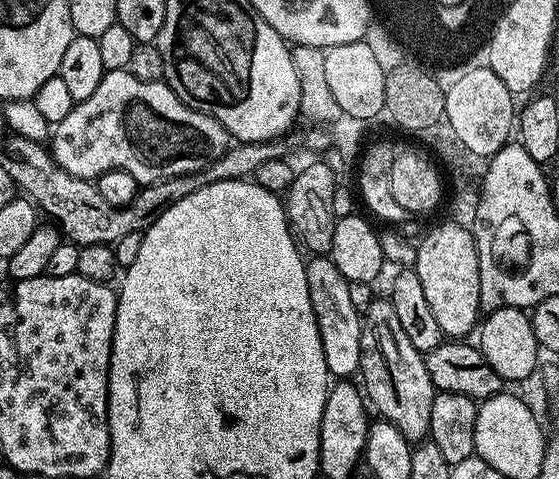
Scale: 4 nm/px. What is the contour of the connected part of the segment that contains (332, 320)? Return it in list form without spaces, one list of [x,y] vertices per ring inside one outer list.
[[[326,255],[311,256],[306,261],[306,274],[308,295],[312,299],[312,311],[316,315],[320,343],[324,347],[324,363],[328,363],[331,378],[353,378],[359,372],[362,313],[356,303],[352,303],[352,282],[340,275],[340,267],[336,267],[336,263]]]

